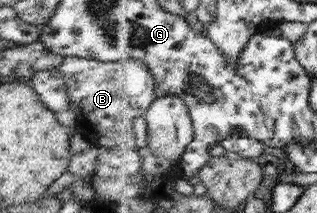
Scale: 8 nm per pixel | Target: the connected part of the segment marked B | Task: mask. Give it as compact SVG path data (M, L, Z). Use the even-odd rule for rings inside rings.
M66 56L58 70L67 85L71 108L76 114L78 130L83 138L100 149L138 150L136 120L146 116L161 96L149 64L139 59L104 63L79 56Z

